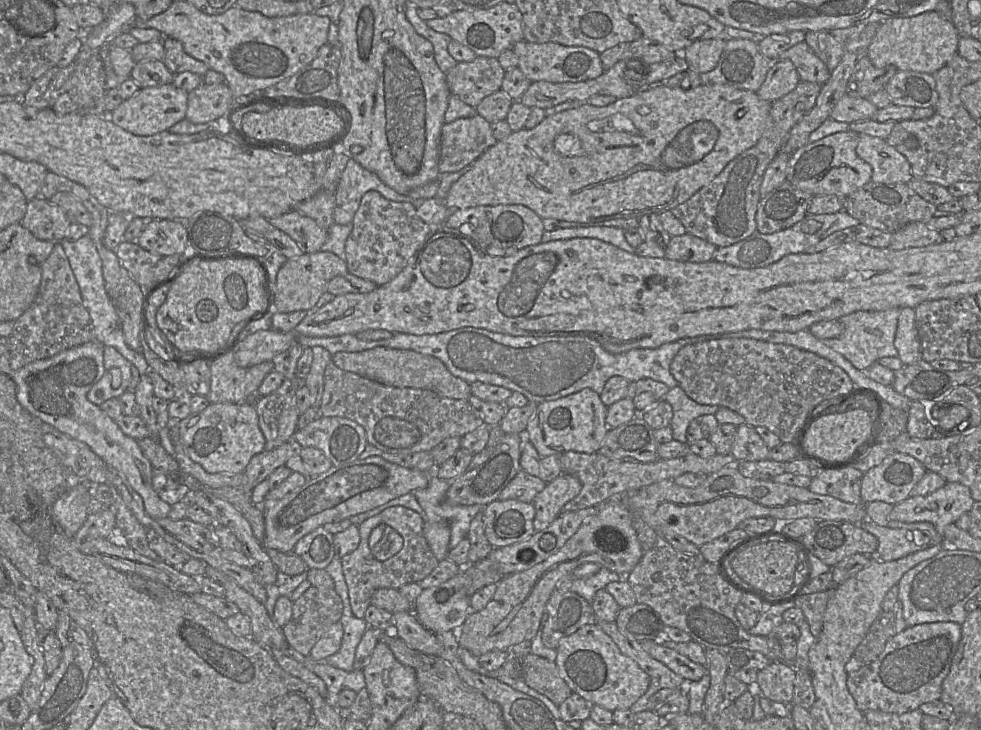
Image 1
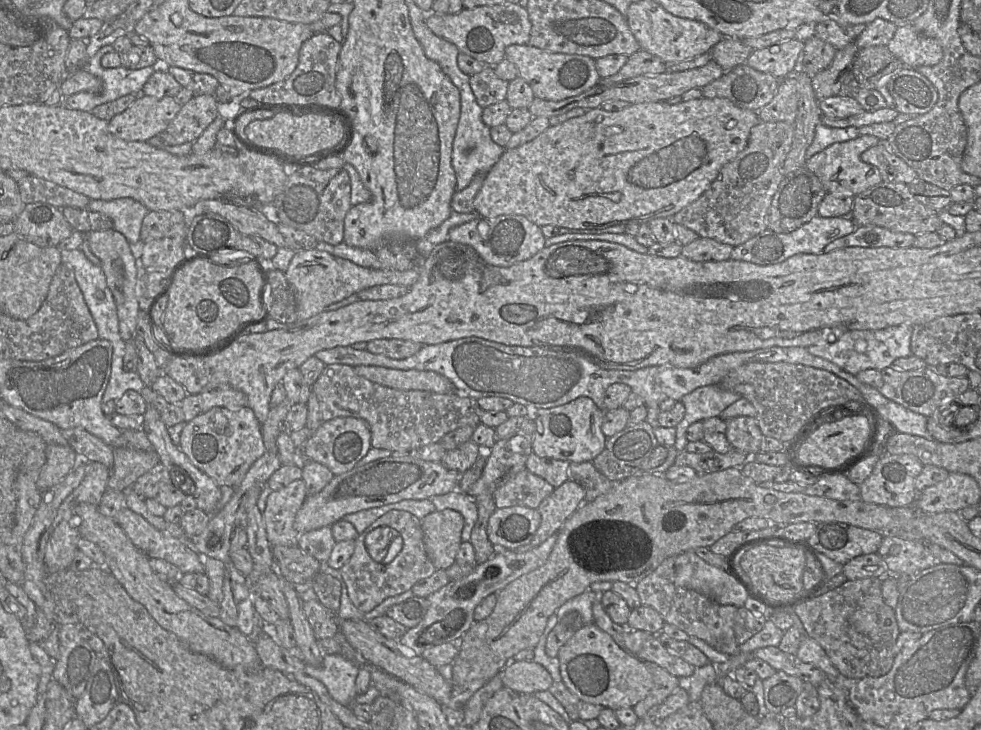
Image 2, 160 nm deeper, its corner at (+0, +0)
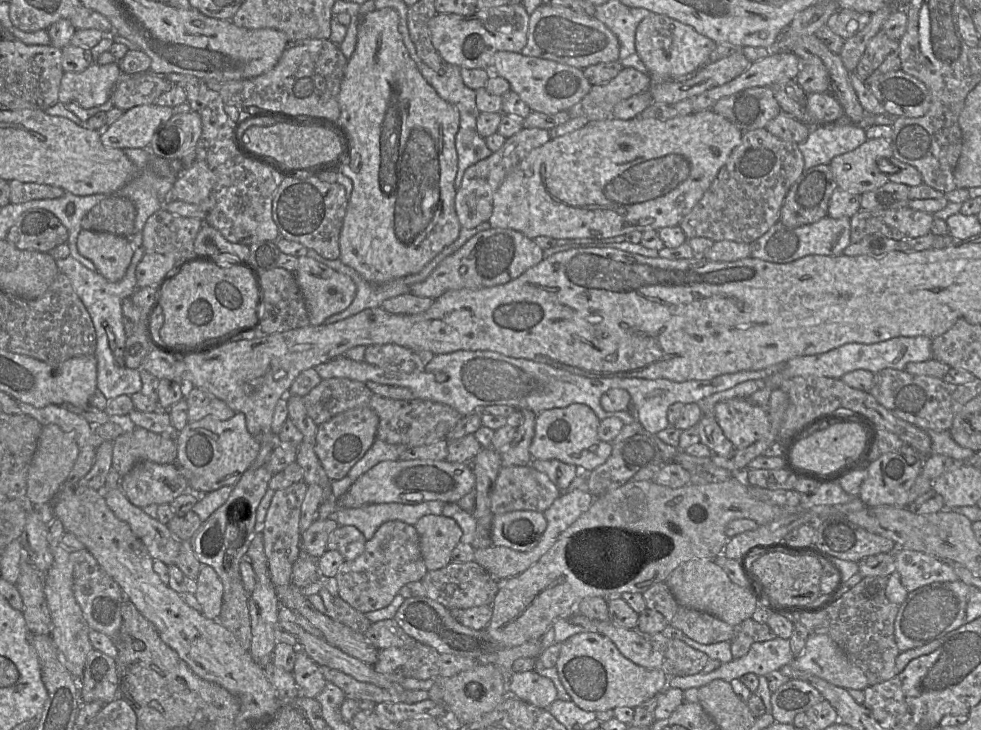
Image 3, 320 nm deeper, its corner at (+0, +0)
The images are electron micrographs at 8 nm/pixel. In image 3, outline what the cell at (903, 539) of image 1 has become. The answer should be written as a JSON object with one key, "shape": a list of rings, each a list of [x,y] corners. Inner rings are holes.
{"shape":[[[900,547],[895,549],[893,555],[896,564],[896,572],[900,574],[901,583],[908,592],[933,582],[959,580],[953,567],[949,563],[939,560],[931,555]]]}

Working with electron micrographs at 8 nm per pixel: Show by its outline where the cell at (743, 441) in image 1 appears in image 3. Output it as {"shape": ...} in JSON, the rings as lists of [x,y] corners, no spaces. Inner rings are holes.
{"shape":[[[733,398],[717,403],[713,415],[735,449],[752,445],[770,429],[766,410],[745,398]]]}

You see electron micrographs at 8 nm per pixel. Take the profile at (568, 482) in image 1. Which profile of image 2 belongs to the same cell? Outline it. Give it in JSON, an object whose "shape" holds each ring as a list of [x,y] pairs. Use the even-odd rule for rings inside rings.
{"shape":[[[568,479],[561,486],[555,488],[537,508],[541,514],[541,523],[532,540],[515,550],[517,552],[529,551],[557,533],[585,502],[585,495],[583,486],[572,479]]]}

